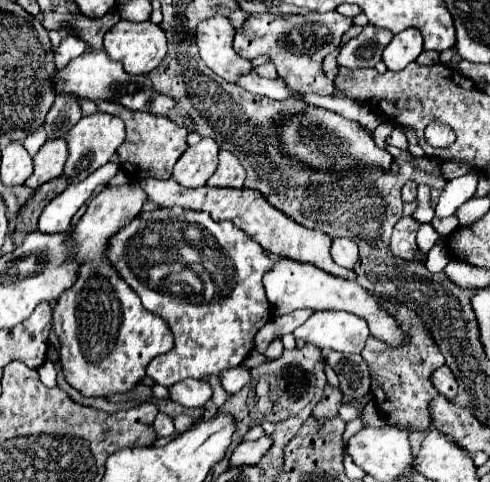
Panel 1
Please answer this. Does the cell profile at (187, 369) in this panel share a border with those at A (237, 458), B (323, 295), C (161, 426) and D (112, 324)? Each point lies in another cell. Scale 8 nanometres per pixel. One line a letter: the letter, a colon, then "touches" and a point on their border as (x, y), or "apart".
A: apart
B: touches (265, 291)
C: apart
D: touches (138, 294)

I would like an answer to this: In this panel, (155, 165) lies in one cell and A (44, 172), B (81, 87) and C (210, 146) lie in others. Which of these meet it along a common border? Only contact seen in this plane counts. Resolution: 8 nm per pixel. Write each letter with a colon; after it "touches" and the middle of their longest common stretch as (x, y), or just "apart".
A: apart
B: touches (122, 105)
C: touches (177, 159)

